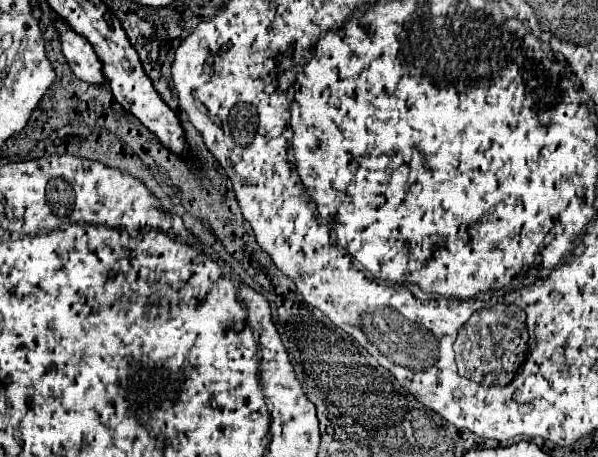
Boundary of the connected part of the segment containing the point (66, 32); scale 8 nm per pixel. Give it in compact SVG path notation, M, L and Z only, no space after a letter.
M61 17L59 19L53 19L53 25L55 25L55 31L59 33L59 41L61 41L61 51L71 67L71 71L87 81L87 83L103 83L105 77L103 77L103 71L101 71L101 61L97 59L93 47L89 45L89 41L85 41L83 37L79 37L67 21L63 21Z

